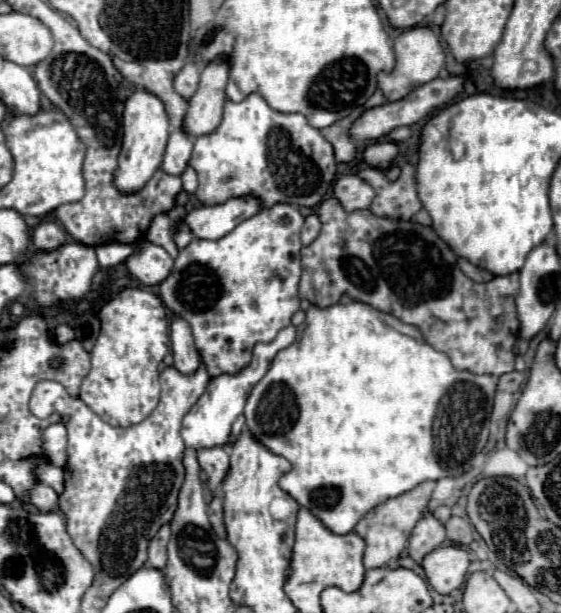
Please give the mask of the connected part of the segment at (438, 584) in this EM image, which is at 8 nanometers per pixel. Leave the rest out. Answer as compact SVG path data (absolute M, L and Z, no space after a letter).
M443 545L429 553L421 565L431 587L441 595L449 595L465 583L471 559L463 547Z

